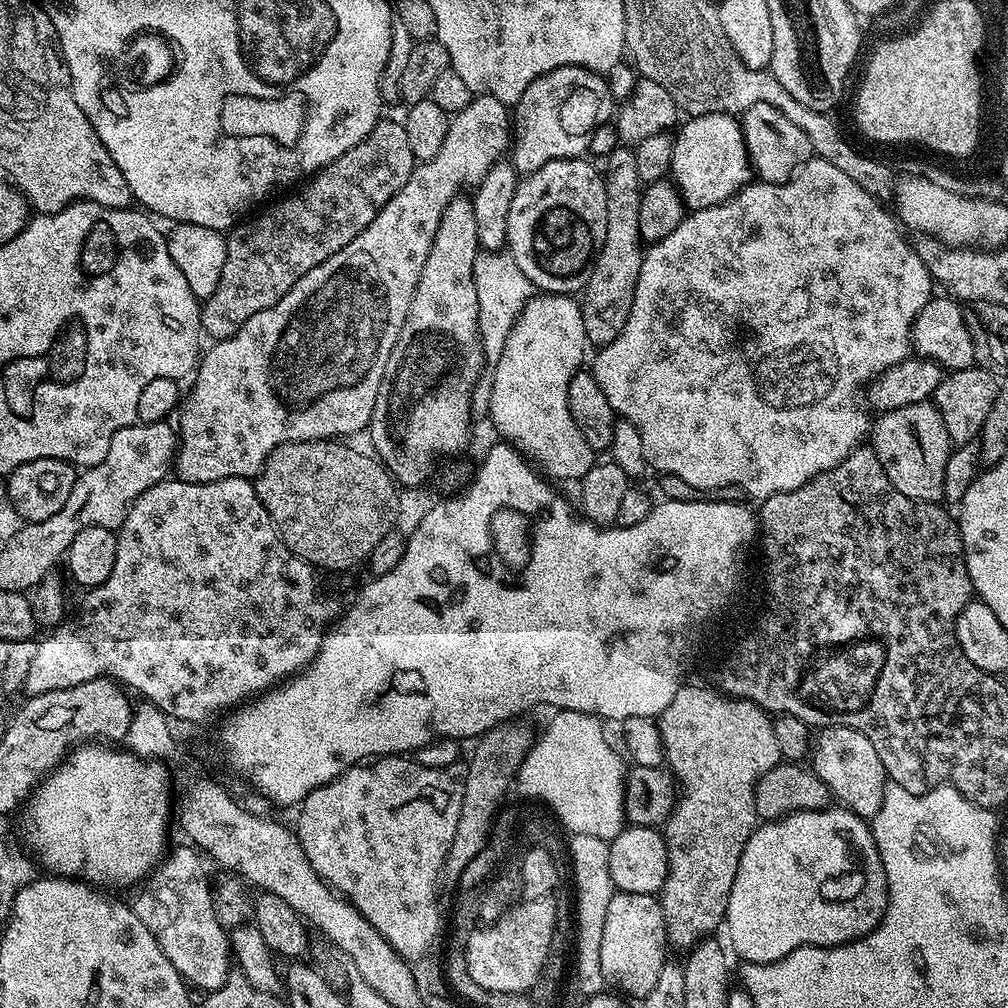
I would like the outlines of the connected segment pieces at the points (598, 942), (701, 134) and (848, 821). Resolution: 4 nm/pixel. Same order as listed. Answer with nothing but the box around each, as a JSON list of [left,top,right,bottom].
[[568,833,616,998],[670,112,754,210],[726,806,888,964]]

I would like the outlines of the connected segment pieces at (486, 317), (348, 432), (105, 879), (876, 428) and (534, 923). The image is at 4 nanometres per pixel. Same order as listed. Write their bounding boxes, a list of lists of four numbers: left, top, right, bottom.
[[476,250,533,361],[174,96,514,484],[24,742,168,888],[870,400,954,504],[462,900,557,998]]

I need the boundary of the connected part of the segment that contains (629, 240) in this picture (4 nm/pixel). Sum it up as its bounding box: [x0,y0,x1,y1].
[580,146,644,348]

